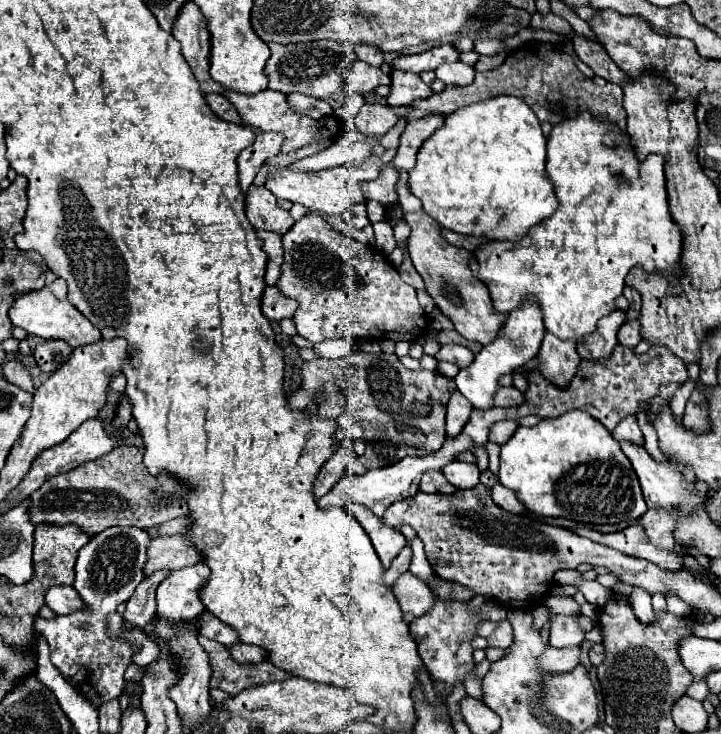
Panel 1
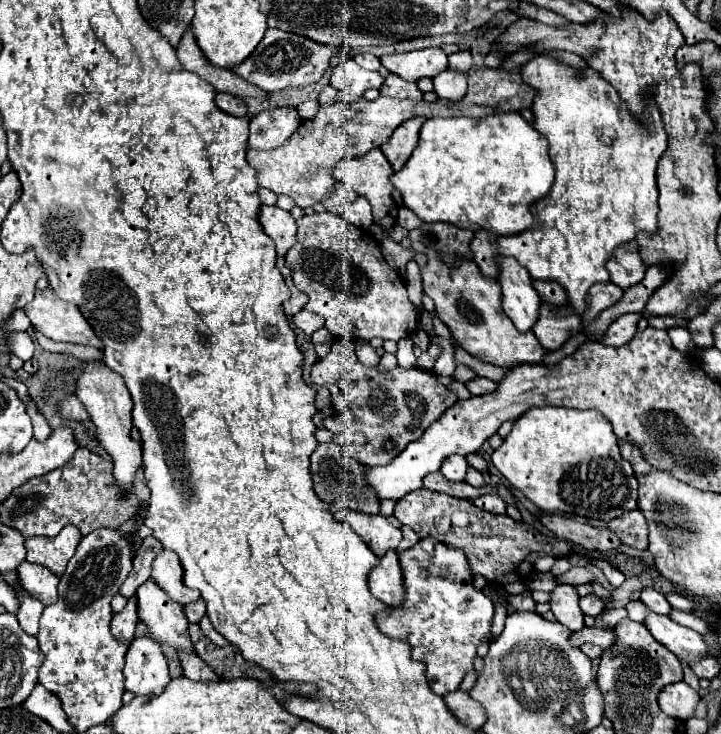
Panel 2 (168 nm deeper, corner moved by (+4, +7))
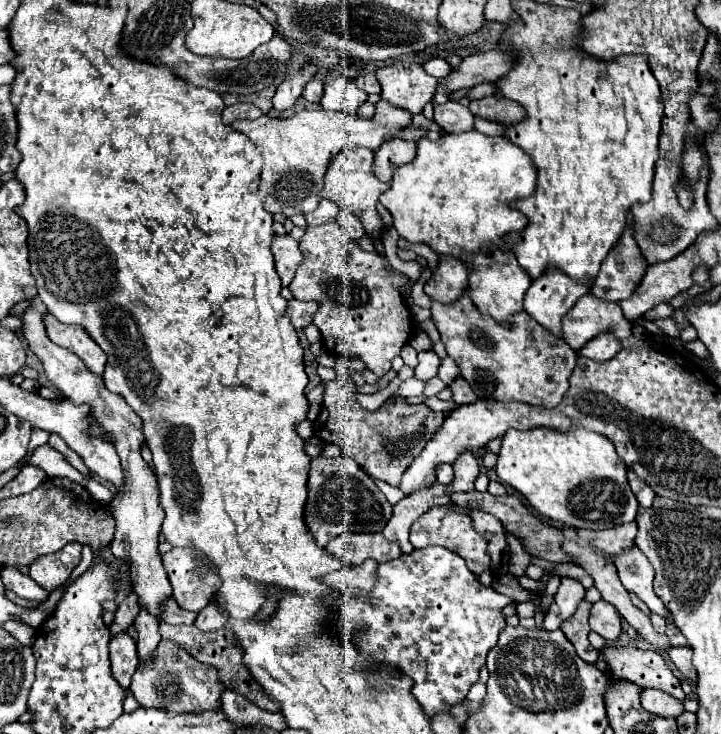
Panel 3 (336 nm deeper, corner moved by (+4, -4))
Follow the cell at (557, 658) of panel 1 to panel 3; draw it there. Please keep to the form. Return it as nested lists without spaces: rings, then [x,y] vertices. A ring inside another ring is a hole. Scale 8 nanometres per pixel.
[[[605,646],[603,656],[615,678],[629,680],[639,688],[657,688],[671,694],[677,700],[685,700],[685,692],[681,690],[679,680],[673,676],[671,668],[667,666],[659,652],[629,646],[627,648]]]

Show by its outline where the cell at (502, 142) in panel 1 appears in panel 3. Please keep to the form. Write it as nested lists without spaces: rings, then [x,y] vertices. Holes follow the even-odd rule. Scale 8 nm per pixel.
[[[477,130],[463,134],[447,134],[437,142],[421,138],[417,142],[417,156],[409,164],[397,168],[391,188],[381,194],[381,204],[391,212],[393,226],[407,242],[423,242],[439,256],[459,258],[467,262],[467,294],[481,314],[489,314],[501,324],[507,316],[523,310],[523,296],[531,284],[527,272],[519,266],[513,250],[503,241],[509,232],[521,232],[527,217],[511,208],[511,200],[529,198],[535,192],[535,166],[531,158],[511,144],[505,136],[485,136]]]

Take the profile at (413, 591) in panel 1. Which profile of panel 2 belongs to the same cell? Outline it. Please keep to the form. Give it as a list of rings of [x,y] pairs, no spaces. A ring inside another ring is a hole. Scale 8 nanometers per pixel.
[[[387,551],[385,557],[381,557],[379,569],[371,571],[369,585],[371,585],[371,593],[379,601],[385,601],[391,607],[403,605],[405,581],[403,581],[403,569],[399,565],[399,557],[395,551]]]

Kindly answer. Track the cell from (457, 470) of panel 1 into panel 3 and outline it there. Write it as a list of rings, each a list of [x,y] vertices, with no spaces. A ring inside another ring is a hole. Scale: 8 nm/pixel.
[[[441,464],[439,468],[435,468],[435,478],[441,484],[451,484],[453,478],[453,466],[451,464]]]

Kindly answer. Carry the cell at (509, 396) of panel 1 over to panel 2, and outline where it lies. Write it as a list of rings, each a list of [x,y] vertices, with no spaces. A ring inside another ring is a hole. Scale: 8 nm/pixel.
[[[475,377],[471,381],[467,381],[467,389],[471,391],[471,395],[487,395],[493,393],[499,387],[499,383],[485,379],[485,377]]]

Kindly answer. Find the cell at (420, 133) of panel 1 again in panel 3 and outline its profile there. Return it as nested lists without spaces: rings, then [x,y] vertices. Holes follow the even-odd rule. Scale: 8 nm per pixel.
[[[391,138],[383,142],[375,152],[375,176],[379,176],[381,182],[389,182],[401,164],[407,164],[415,158],[415,150],[417,144],[411,140]]]

